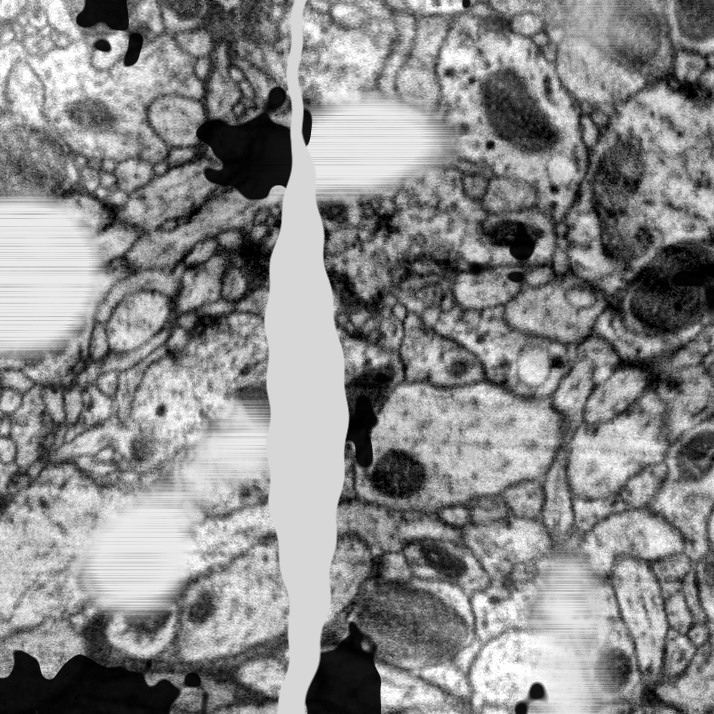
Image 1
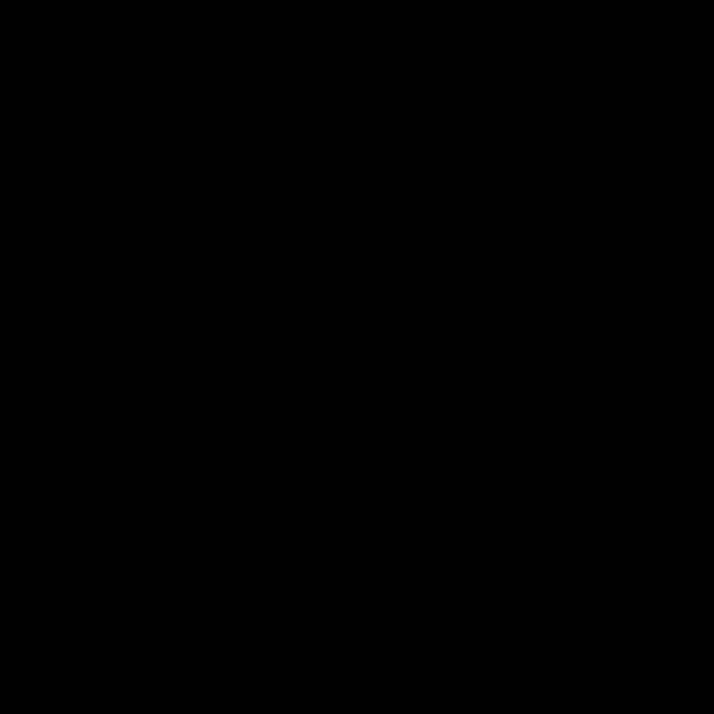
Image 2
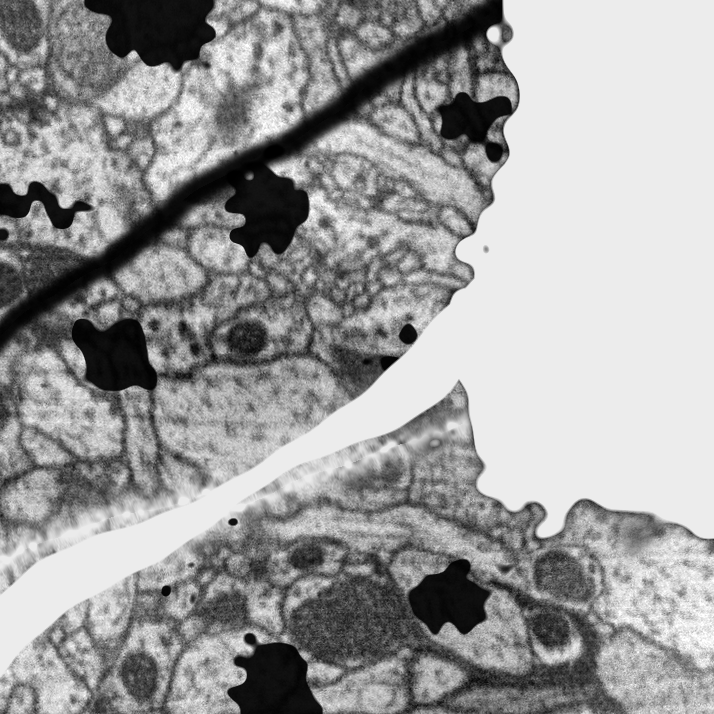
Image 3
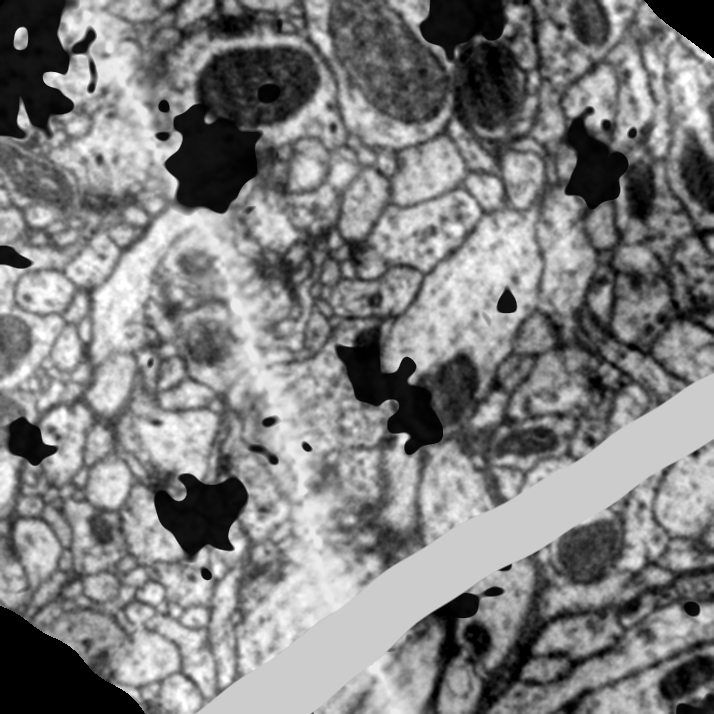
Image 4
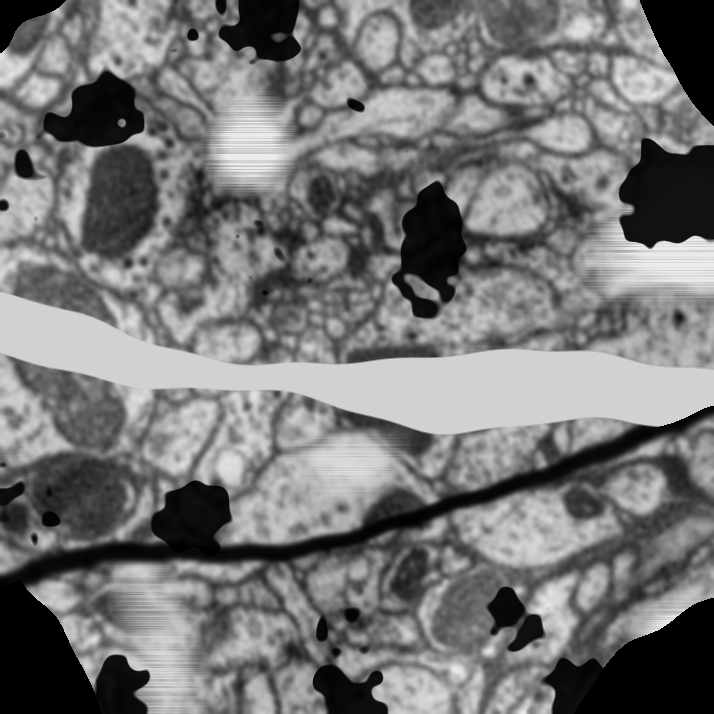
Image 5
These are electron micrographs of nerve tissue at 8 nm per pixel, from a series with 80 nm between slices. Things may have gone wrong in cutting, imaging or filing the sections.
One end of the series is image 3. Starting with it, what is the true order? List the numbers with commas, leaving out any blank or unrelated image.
3, 1, 5, 4

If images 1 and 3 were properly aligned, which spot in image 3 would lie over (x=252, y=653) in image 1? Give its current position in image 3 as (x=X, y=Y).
(x=461, y=658)

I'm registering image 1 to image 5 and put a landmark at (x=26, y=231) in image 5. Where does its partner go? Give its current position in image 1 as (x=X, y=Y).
(x=605, y=91)

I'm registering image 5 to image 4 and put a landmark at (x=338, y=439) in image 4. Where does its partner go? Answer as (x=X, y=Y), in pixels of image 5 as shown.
(x=455, y=345)

